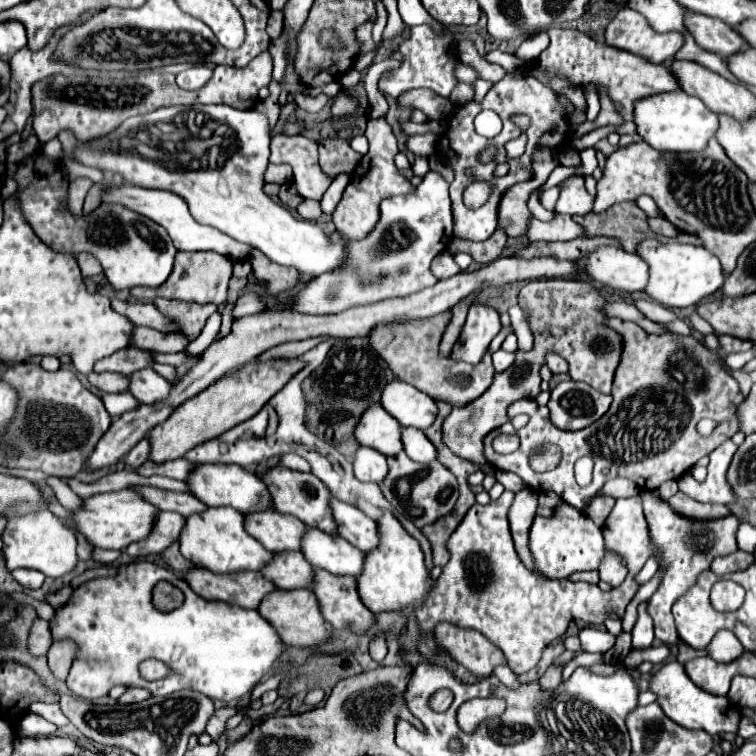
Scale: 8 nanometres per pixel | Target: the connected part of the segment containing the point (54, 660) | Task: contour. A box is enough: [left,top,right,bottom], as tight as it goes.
[48,640,76,680]

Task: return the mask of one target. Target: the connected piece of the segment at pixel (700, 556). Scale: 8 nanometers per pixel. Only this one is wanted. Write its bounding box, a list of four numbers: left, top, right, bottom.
[642,490,740,644]

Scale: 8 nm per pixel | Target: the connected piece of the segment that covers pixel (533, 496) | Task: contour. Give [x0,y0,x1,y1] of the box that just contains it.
[508,488,540,576]

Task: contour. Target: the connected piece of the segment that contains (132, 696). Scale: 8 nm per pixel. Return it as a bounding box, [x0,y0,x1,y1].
[120,688,152,704]

